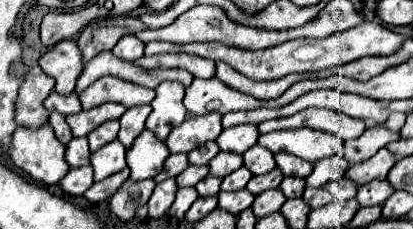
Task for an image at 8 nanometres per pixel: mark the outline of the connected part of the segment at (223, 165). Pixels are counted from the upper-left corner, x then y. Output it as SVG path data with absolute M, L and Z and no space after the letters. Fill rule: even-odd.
M217 153L213 159L211 159L211 163L209 163L209 167L211 167L211 175L213 177L223 177L223 175L229 175L229 173L223 173L223 171L235 171L235 169L239 169L243 165L243 157L241 155L237 155L237 153Z

